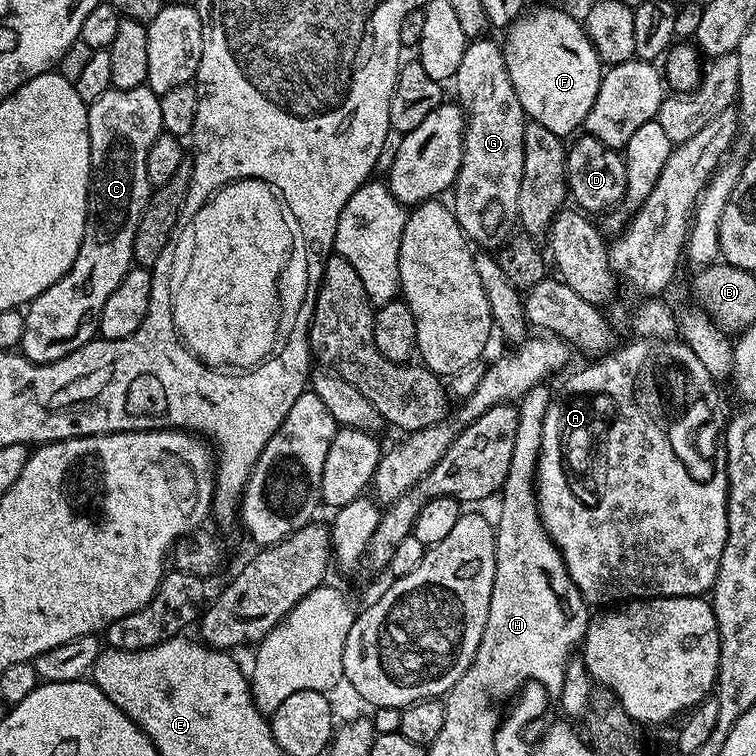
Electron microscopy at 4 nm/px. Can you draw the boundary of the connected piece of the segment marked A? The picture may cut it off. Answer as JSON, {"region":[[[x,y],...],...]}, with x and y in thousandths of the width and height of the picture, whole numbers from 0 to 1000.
{"region":[[[841,447],[841,448],[837,448],[837,451],[839,451],[839,452],[837,452],[837,455],[831,455],[831,456],[828,456],[828,458],[827,458],[827,460],[821,460],[821,458],[820,458],[820,459],[816,459],[816,460],[815,460],[815,462],[813,462],[813,463],[810,463],[810,464],[807,464],[807,466],[804,466],[804,467],[803,467],[803,468],[799,468],[799,470],[795,470],[795,471],[794,471],[794,472],[792,472],[792,474],[788,474],[788,475],[784,475],[784,476],[783,476],[783,478],[782,478],[782,479],[778,479],[778,480],[780,480],[780,481],[778,481],[778,483],[775,483],[775,484],[774,484],[774,487],[767,487],[767,488],[765,488],[765,489],[763,489],[763,492],[762,492],[762,493],[759,493],[759,495],[758,495],[758,497],[757,497],[757,499],[754,499],[754,500],[753,500],[753,503],[751,503],[751,504],[749,504],[749,505],[747,505],[747,508],[746,508],[746,509],[743,509],[743,511],[742,511],[742,513],[741,513],[741,520],[739,520],[739,519],[738,519],[738,517],[737,517],[737,519],[735,519],[735,520],[734,520],[734,522],[731,522],[731,526],[730,526],[730,536],[728,536],[728,537],[726,537],[726,538],[725,538],[725,542],[724,542],[724,545],[722,545],[722,553],[721,553],[721,554],[720,554],[720,562],[718,562],[718,563],[717,563],[717,590],[716,590],[716,591],[714,591],[714,604],[713,604],[713,606],[712,606],[712,611],[710,611],[710,612],[709,612],[709,663],[712,663],[712,664],[713,664],[713,667],[714,667],[714,684],[716,684],[716,685],[717,685],[717,690],[718,690],[718,692],[720,692],[720,700],[721,700],[721,701],[722,701],[722,702],[724,702],[724,704],[725,704],[725,709],[726,709],[726,712],[728,712],[728,713],[729,713],[729,714],[730,714],[730,716],[733,716],[733,718],[735,718],[735,726],[737,726],[737,728],[738,728],[738,729],[739,729],[739,730],[741,730],[741,731],[742,731],[742,733],[743,733],[743,738],[745,738],[745,739],[746,739],[746,747],[747,747],[747,749],[749,749],[749,754],[750,754],[750,755],[751,755],[751,758],[753,758],[753,759],[754,759],[754,765],[755,765],[755,766],[757,766],[757,769],[758,769],[758,770],[761,770],[761,772],[762,772],[762,778],[763,778],[763,780],[766,780],[766,783],[767,783],[767,786],[769,786],[769,788],[771,788],[771,790],[772,790],[772,792],[774,792],[774,795],[776,795],[776,798],[778,798],[778,799],[779,799],[779,800],[783,800],[783,802],[787,802],[787,799],[799,799],[799,800],[794,800],[794,802],[804,802],[804,800],[808,800],[808,799],[810,799],[810,798],[811,798],[811,796],[829,796],[829,795],[832,795],[832,794],[835,794],[835,792],[837,792],[837,791],[861,791],[861,790],[865,790],[865,788],[931,788],[931,787],[933,787],[933,786],[937,786],[937,784],[940,784],[940,782],[942,782],[942,778],[943,778],[943,776],[944,776],[944,775],[946,775],[946,772],[947,772],[947,766],[948,766],[948,765],[950,765],[950,754],[951,754],[951,753],[952,753],[952,745],[954,745],[954,743],[955,743],[955,728],[956,728],[956,726],[958,726],[958,724],[959,724],[959,722],[960,722],[960,706],[962,706],[962,705],[963,705],[963,607],[962,607],[962,606],[960,606],[960,590],[959,590],[959,589],[958,589],[958,569],[959,569],[959,565],[960,565],[960,545],[959,545],[959,550],[958,550],[958,540],[956,540],[956,537],[955,537],[955,536],[952,536],[952,519],[951,519],[951,516],[950,516],[950,515],[947,515],[947,508],[948,508],[948,504],[947,504],[947,503],[946,503],[946,501],[944,501],[944,499],[942,499],[942,496],[940,496],[940,495],[939,495],[939,489],[934,489],[934,484],[929,484],[929,479],[923,479],[923,468],[918,468],[918,463],[913,463],[913,458],[911,458],[911,456],[910,456],[910,455],[907,455],[907,454],[903,454],[903,452],[901,452],[901,451],[899,451],[899,450],[898,450],[898,448],[894,448],[894,447],[890,447],[890,448],[888,448],[888,450],[853,450],[853,448],[851,448],[851,447]]]}

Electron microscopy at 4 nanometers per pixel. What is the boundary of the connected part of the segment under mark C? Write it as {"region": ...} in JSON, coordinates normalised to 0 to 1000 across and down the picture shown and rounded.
{"region":[[[147,116],[135,130],[116,139],[116,176],[122,205],[122,242],[116,246],[116,287],[111,300],[108,325],[103,325],[103,341],[98,352],[71,378],[66,378],[50,394],[36,403],[32,413],[34,437],[29,442],[25,464],[41,481],[69,481],[87,474],[111,455],[122,454],[130,439],[132,411],[140,405],[140,394],[156,384],[164,364],[176,353],[177,304],[183,304],[183,288],[196,270],[198,245],[193,235],[193,204],[198,193],[214,179],[214,140],[212,130],[197,116],[156,119]]]}

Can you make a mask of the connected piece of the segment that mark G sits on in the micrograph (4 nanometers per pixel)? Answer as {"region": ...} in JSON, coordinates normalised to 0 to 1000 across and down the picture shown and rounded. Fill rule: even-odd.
{"region":[[[624,50],[615,57],[614,70],[611,71],[611,82],[606,87],[601,102],[601,112],[603,111],[603,127],[610,143],[614,146],[614,202],[611,204],[611,220],[606,225],[606,235],[601,245],[601,255],[603,254],[603,270],[601,269],[601,279],[603,291],[608,296],[608,303],[614,306],[615,312],[626,324],[634,325],[640,331],[656,331],[671,323],[679,311],[680,303],[685,296],[683,279],[685,278],[685,246],[690,246],[690,214],[693,213],[693,194],[690,193],[690,183],[693,181],[693,167],[696,155],[690,146],[690,135],[685,135],[685,124],[680,124],[680,114],[675,108],[675,98],[669,93],[669,77],[667,75],[665,62],[660,57],[656,58],[647,50]]]}

